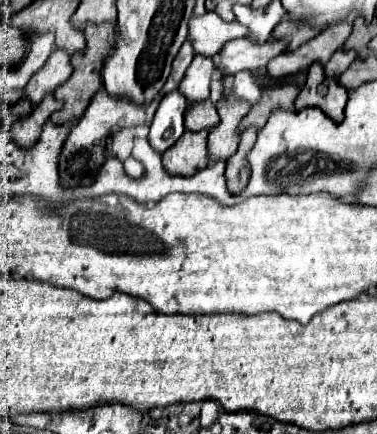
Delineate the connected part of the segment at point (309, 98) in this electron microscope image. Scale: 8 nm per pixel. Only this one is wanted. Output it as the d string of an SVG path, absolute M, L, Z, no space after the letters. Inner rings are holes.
M313 64L307 72L307 82L295 100L295 110L303 108L319 108L333 122L341 124L343 108L347 102L347 90L337 84L337 80L325 80L323 66Z

